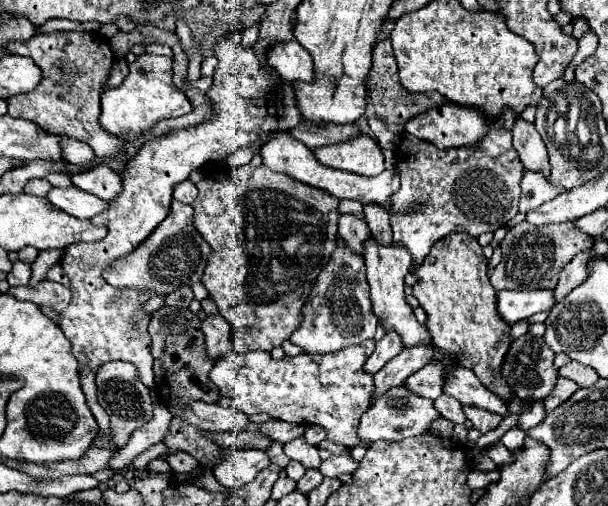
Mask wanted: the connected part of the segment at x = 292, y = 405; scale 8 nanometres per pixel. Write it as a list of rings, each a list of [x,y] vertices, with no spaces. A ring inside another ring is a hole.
[[[368,339],[336,353],[300,353],[280,361],[272,359],[272,355],[264,351],[228,351],[216,361],[210,371],[210,381],[218,387],[220,395],[228,395],[232,399],[234,409],[246,415],[268,413],[274,419],[288,423],[320,425],[326,429],[326,439],[346,447],[356,447],[360,445],[360,437],[356,437],[360,415],[370,407],[372,393],[376,393],[372,375],[364,373],[364,361],[374,353],[374,345],[376,341]]]

